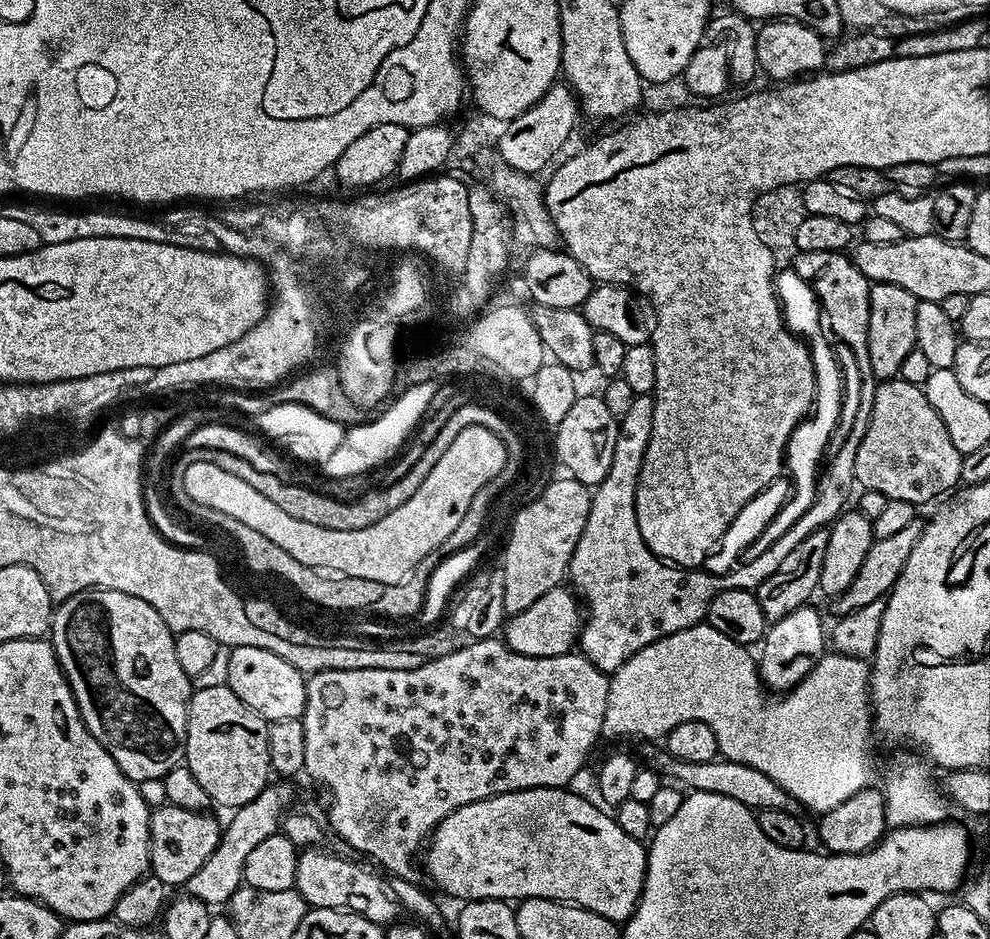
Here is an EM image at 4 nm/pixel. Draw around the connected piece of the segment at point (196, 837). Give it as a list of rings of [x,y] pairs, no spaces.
[[[175,806],[157,807],[151,813],[150,872],[165,886],[187,885],[188,879],[198,870],[202,870],[206,858],[210,858],[210,854],[218,846],[222,824],[208,815],[207,811],[191,812]]]

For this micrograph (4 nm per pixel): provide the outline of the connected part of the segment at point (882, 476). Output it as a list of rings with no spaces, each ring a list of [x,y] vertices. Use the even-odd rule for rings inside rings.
[[[899,378],[885,380],[875,387],[872,409],[867,413],[870,426],[866,426],[866,438],[862,438],[862,446],[858,446],[858,458],[854,458],[856,484],[861,489],[878,490],[878,494],[886,494],[888,500],[901,500],[917,506],[923,506],[935,496],[943,497],[951,493],[960,484],[962,453],[954,446],[954,442],[950,442],[950,434],[946,434],[946,426],[942,426],[942,418],[938,418],[934,406],[930,406],[923,387]]]

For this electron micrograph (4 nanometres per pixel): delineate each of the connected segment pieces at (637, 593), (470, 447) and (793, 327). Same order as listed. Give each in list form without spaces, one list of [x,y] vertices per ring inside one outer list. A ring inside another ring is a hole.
[[[635,395],[626,415],[618,420],[618,438],[614,442],[614,458],[610,458],[610,470],[606,478],[595,485],[592,492],[590,514],[586,526],[578,538],[578,546],[568,563],[567,579],[582,601],[586,615],[578,637],[578,648],[600,672],[617,672],[638,650],[650,646],[663,636],[680,632],[686,627],[684,615],[696,612],[696,588],[684,581],[685,569],[658,559],[642,542],[636,517],[636,483],[642,470],[646,446],[650,442],[650,430],[654,422],[654,399],[651,395]]]
[[[466,426],[466,430],[462,430],[458,438],[454,438],[454,442],[450,442],[446,454],[442,454],[442,458],[434,462],[434,470],[426,474],[422,486],[418,486],[414,494],[410,494],[410,498],[406,498],[406,502],[402,502],[398,510],[390,510],[386,518],[378,518],[378,522],[362,530],[326,530],[326,526],[314,526],[311,522],[290,518],[290,514],[285,514],[275,502],[270,502],[270,498],[258,494],[254,486],[242,482],[242,478],[234,478],[234,474],[214,466],[207,458],[200,458],[193,464],[186,465],[185,468],[182,468],[182,475],[186,494],[193,505],[210,506],[210,510],[230,514],[230,518],[238,518],[238,522],[246,522],[246,526],[254,526],[258,534],[263,534],[266,538],[270,538],[270,542],[282,546],[282,550],[286,550],[290,558],[298,558],[298,562],[317,570],[323,570],[328,574],[370,578],[379,584],[390,585],[407,580],[418,562],[421,562],[422,558],[425,558],[431,551],[441,546],[446,538],[450,537],[450,534],[457,529],[459,522],[465,517],[474,494],[477,494],[482,486],[490,482],[506,466],[507,457],[507,448],[502,438],[498,438],[498,434],[486,430],[486,426]]]
[[[792,266],[781,267],[776,273],[775,282],[776,296],[780,300],[780,306],[790,331],[805,341],[808,349],[812,351],[812,361],[816,371],[816,398],[810,415],[794,429],[788,439],[786,475],[792,481],[792,495],[784,503],[782,510],[778,510],[778,514],[770,518],[770,526],[766,526],[766,530],[762,530],[758,539],[749,546],[747,550],[749,557],[762,554],[766,546],[774,546],[774,542],[778,542],[778,538],[782,538],[782,534],[786,534],[786,530],[790,530],[790,526],[794,526],[794,522],[798,522],[798,518],[802,518],[802,514],[810,510],[822,475],[822,461],[829,451],[828,443],[832,440],[832,431],[835,430],[836,423],[840,420],[840,407],[844,404],[844,376],[840,373],[840,364],[836,361],[831,346],[828,345],[829,337],[822,323],[820,301],[817,300],[814,290],[806,281],[798,278],[795,267]],[[824,451],[826,451],[825,456]],[[820,459],[822,459],[821,464]],[[800,460],[808,460],[808,465],[804,468],[804,480],[800,477]]]

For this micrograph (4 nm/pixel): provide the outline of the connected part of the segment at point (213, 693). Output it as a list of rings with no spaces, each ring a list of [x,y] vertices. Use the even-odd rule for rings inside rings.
[[[227,683],[208,684],[205,688],[197,687],[192,695],[188,697],[188,733],[186,734],[186,746],[184,747],[184,759],[186,767],[194,774],[194,778],[198,778],[202,790],[206,790],[209,801],[213,805],[221,804],[227,810],[235,810],[246,806],[246,802],[254,802],[254,798],[258,798],[258,794],[262,794],[262,790],[270,783],[270,773],[272,772],[272,763],[270,762],[270,746],[268,745],[268,725],[269,721],[264,720],[257,712],[250,710],[250,706],[246,706],[246,702],[242,702],[242,698],[238,698],[238,694],[234,694],[234,690],[228,688]]]

